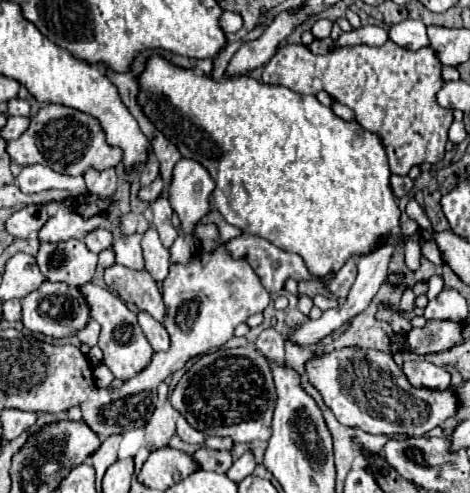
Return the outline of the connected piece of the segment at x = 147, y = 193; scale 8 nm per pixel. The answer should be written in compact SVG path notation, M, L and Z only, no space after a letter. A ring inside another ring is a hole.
M157 176L149 186L141 188L139 198L141 198L141 200L145 200L145 202L153 202L153 200L157 200L157 198L159 198L161 190L163 190L163 180L161 180L161 176Z

